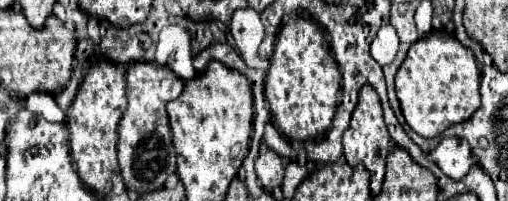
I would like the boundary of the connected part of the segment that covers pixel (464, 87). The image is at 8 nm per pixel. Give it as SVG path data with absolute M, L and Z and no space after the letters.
M436 30L428 32L424 38L416 40L410 46L396 74L396 94L402 114L408 126L426 138L438 136L450 124L468 120L480 106L478 86L480 70L472 50L452 34Z

